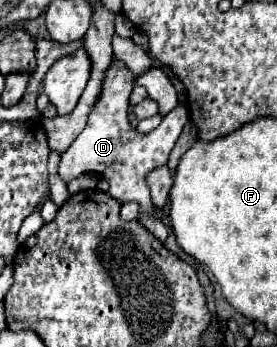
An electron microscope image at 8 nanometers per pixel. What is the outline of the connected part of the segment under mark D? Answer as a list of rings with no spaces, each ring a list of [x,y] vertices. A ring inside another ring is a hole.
[[[113,62],[107,70],[101,96],[97,106],[89,114],[87,128],[75,138],[75,142],[61,154],[61,162],[57,168],[59,178],[67,184],[85,172],[95,172],[109,180],[109,196],[117,198],[119,202],[137,202],[139,204],[139,222],[149,230],[159,242],[165,242],[169,236],[167,226],[153,216],[153,202],[149,196],[149,188],[145,186],[145,174],[157,166],[167,162],[167,156],[177,142],[183,126],[189,122],[189,108],[187,104],[177,104],[165,118],[159,128],[148,134],[139,134],[135,128],[129,126],[127,120],[127,106],[129,94],[133,90],[133,74],[121,64]]]

